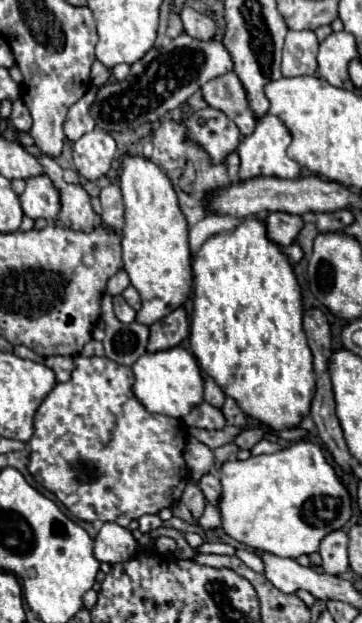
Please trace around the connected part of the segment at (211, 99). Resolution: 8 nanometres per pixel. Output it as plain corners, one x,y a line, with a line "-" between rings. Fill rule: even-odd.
234,72
214,78
214,84
210,86
202,86
202,94
208,106
224,112
238,126
242,136
250,136
254,132
256,120
244,96
240,78
-
244,104
246,104
246,112
244,112

